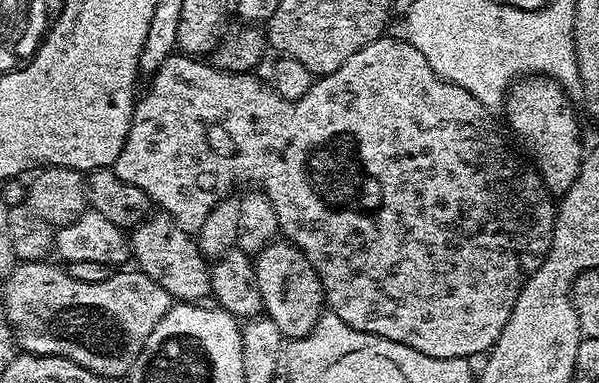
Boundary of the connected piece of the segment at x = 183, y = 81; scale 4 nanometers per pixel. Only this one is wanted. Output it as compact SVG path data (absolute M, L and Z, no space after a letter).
M377 38L357 49L357 53L353 53L341 69L316 78L309 93L295 103L277 94L270 82L263 80L262 83L258 74L220 71L199 57L182 53L170 55L161 69L150 76L148 83L151 84L147 92L136 98L129 133L113 169L123 183L137 185L137 189L145 192L162 214L170 215L177 225L181 225L181 229L192 233L198 233L201 225L205 225L205 217L209 217L212 207L224 198L225 193L230 192L227 190L231 182L244 179L247 185L254 185L267 194L277 213L282 238L301 249L313 265L323 286L323 297L330 314L341 317L341 321L353 329L409 345L417 349L417 353L425 353L429 357L466 360L470 360L471 355L483 357L490 352L497 337L501 337L501 329L505 329L521 289L549 253L557 203L552 192L543 184L538 170L531 165L522 167L515 160L514 153L507 148L506 141L499 136L491 120L492 112L483 107L481 101L465 89L444 81L406 38L387 38Z

